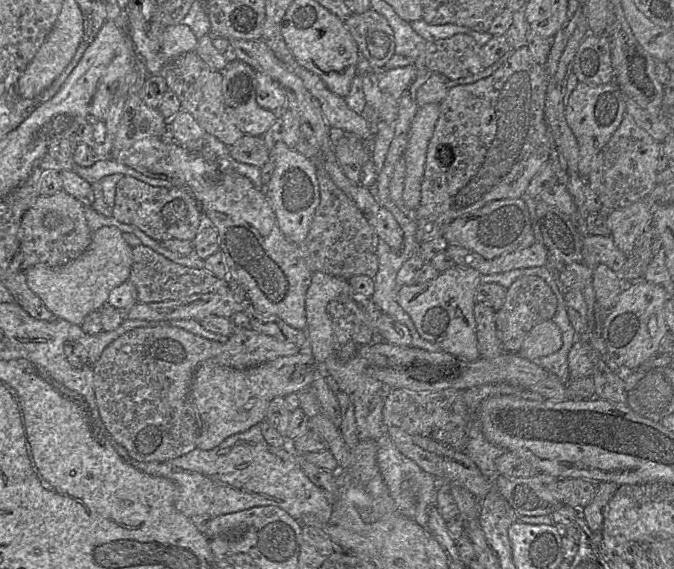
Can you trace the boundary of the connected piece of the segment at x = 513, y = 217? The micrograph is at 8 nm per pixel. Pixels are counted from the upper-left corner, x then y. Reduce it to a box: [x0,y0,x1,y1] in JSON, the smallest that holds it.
[442,198,536,259]

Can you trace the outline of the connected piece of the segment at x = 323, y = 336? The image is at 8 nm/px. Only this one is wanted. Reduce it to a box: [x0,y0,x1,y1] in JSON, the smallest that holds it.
[305,272,348,368]

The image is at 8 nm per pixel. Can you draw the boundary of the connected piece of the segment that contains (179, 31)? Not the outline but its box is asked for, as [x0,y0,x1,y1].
[161,24,198,63]

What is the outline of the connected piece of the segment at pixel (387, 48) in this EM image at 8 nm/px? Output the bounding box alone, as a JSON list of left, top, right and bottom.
[344,9,395,71]

